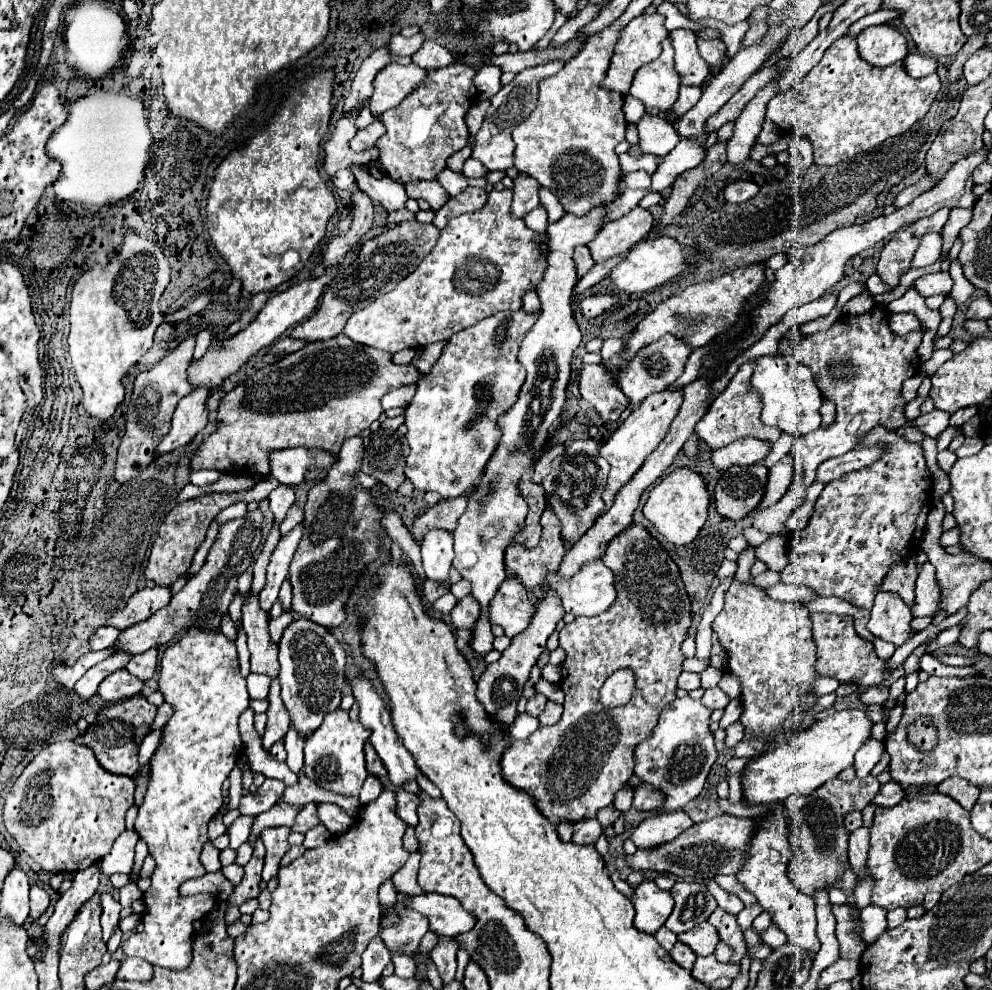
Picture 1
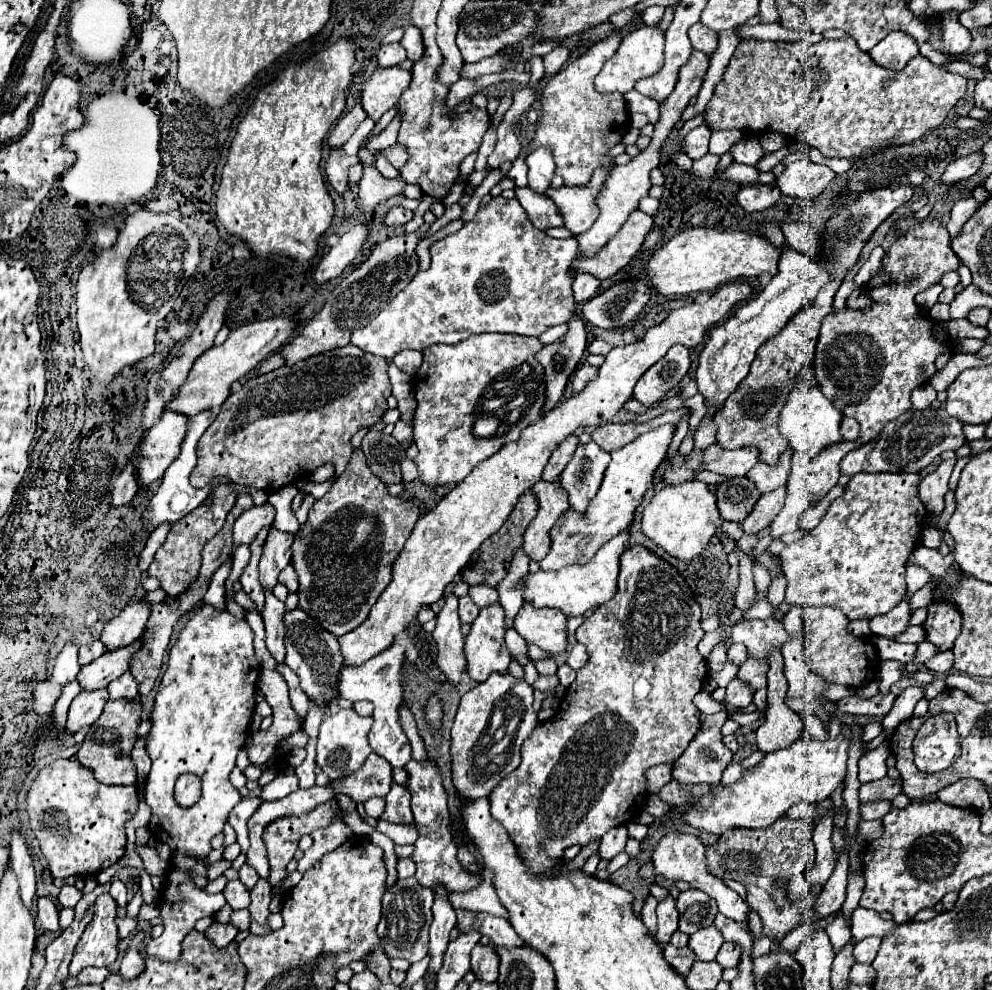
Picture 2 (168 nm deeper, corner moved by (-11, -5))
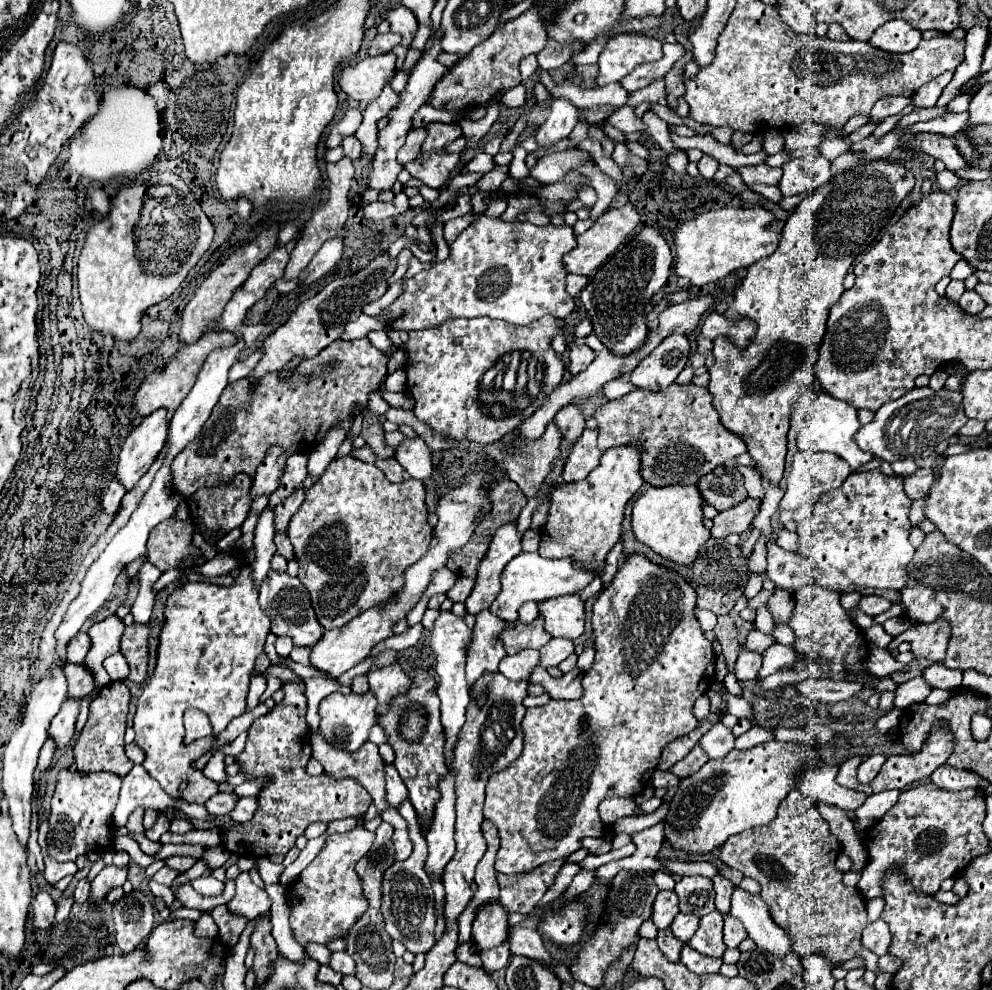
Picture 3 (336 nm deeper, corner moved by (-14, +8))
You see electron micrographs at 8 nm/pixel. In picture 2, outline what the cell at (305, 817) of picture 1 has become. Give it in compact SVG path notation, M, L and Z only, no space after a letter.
M333 817L327 827L315 829L311 833L311 837L313 837L313 845L305 851L305 861L299 861L299 867L297 867L301 873L305 873L305 869L309 869L325 853L329 853L329 851L337 849L341 843L345 843L351 837L351 829L339 817Z

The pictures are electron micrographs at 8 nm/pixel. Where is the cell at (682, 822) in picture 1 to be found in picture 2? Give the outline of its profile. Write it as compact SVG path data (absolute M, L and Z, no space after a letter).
M669 831L655 845L655 849L653 849L653 863L655 863L657 875L661 875L665 879L671 879L671 881L687 881L687 883L691 883L695 889L709 893L717 901L719 911L723 915L727 915L727 917L731 917L735 921L747 921L747 903L733 889L729 889L721 879L717 879L715 875L711 875L707 871L705 845L701 843L701 839L697 835Z

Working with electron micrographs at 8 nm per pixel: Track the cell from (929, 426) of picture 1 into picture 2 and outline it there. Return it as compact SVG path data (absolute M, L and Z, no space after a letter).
M931 407L923 409L923 411L913 409L911 413L905 413L905 417L899 417L897 421L891 421L889 425L885 425L885 429L883 429L881 437L877 437L877 441L869 441L869 445L863 445L863 447L847 453L847 457L841 461L841 475L851 477L859 471L917 473L917 471L923 471L943 451L949 451L949 449L955 451L965 443L967 443L967 439L963 435L963 423L957 421L955 417L949 417L943 407L937 411L933 411Z

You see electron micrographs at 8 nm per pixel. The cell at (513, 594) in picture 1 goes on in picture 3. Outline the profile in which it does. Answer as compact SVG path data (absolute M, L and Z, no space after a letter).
M578 594L544 600L538 604L538 608L544 616L546 632L550 636L560 636L568 640L576 640L578 636L582 636L586 608L584 600Z

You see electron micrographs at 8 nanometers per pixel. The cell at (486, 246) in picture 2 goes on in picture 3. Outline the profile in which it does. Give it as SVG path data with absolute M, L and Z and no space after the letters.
M480 216L478 222L470 224L450 246L450 256L432 268L426 268L418 272L414 278L410 278L404 284L404 292L400 298L390 306L388 318L376 320L372 316L362 314L354 322L348 322L344 326L344 332L340 334L340 340L356 340L364 338L370 330L422 330L422 328L434 328L442 324L448 318L476 318L476 316L488 316L496 320L504 320L510 324L530 324L532 320L540 320L542 316L550 314L556 318L566 318L574 310L574 300L568 296L564 288L566 272L562 266L562 256L572 250L576 244L576 236L570 226L556 228L552 224L548 226L534 226L534 224L522 224L512 222L506 224L500 218L488 218Z

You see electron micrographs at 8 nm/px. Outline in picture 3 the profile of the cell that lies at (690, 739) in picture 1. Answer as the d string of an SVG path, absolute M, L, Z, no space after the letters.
M718 722L702 740L700 740L700 746L704 748L706 756L710 760L716 760L716 758L722 758L726 756L732 748L734 748L734 736L730 732L730 728L726 728L722 722Z

